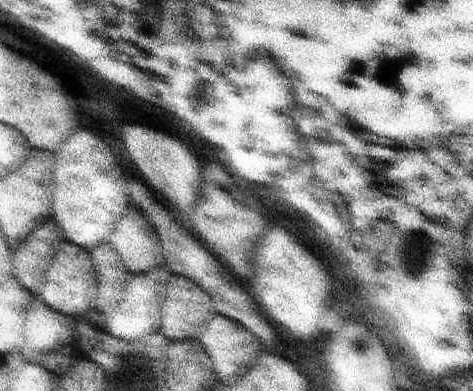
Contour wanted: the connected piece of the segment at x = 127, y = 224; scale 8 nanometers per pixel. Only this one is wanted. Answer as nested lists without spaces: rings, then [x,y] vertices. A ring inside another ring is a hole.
[[[130,208],[130,220],[126,218],[124,222],[120,222],[120,230],[116,230],[116,238],[112,238],[110,243],[116,250],[120,250],[120,258],[124,258],[128,270],[142,273],[163,265],[165,257],[156,228],[140,210],[138,214],[144,218],[144,222],[136,222],[136,210]],[[134,240],[136,244],[128,244]]]

